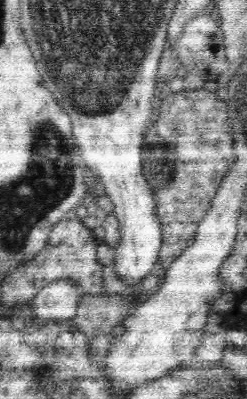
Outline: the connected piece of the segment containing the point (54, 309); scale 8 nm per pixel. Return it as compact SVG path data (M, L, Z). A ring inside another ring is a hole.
M62 279L49 284L35 296L30 308L32 318L43 326L45 322L61 322L72 320L80 300L80 290L77 283Z

